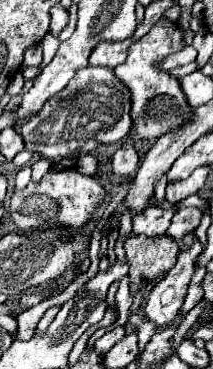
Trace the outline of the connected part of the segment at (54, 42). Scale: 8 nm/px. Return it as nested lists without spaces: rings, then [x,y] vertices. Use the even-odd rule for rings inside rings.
[[[47,32],[45,38],[41,40],[41,46],[43,46],[43,52],[45,52],[45,54],[43,54],[43,60],[39,68],[43,69],[44,66],[47,65],[47,62],[55,56],[55,52],[57,52],[57,48],[59,48],[59,40]]]

